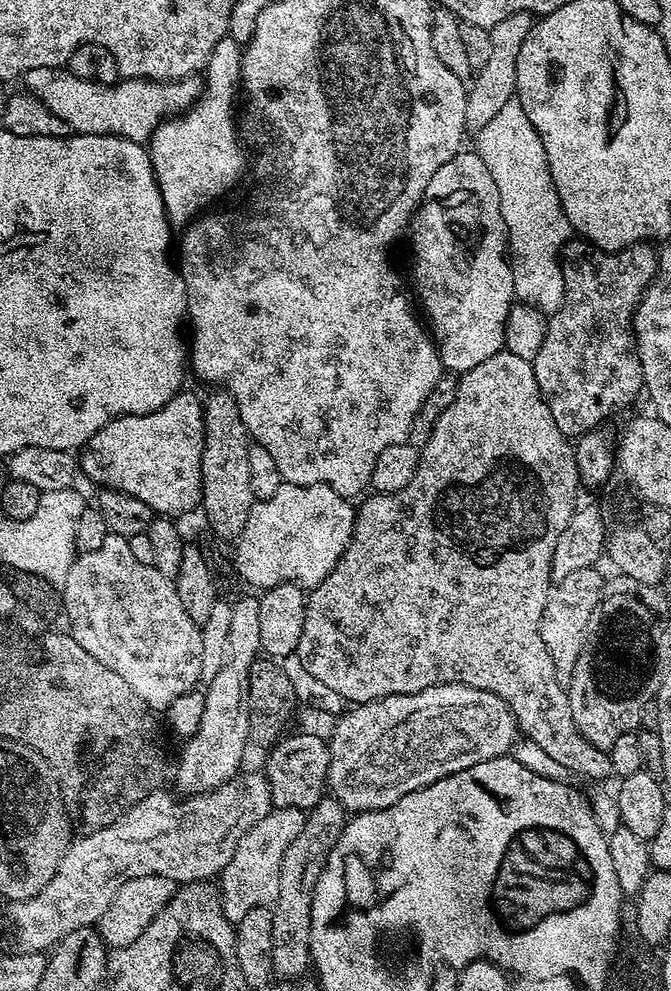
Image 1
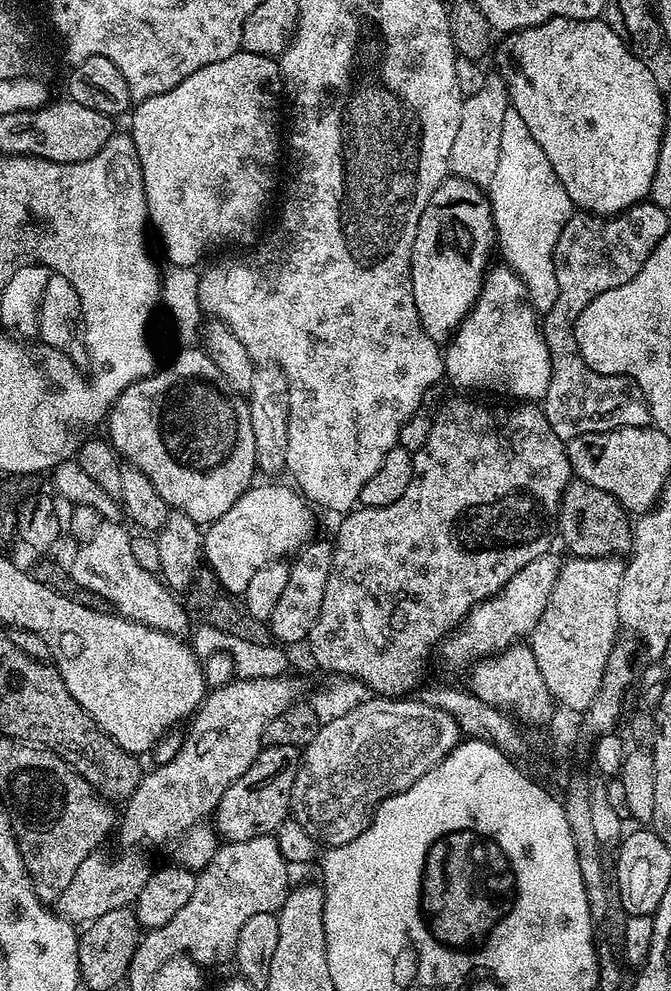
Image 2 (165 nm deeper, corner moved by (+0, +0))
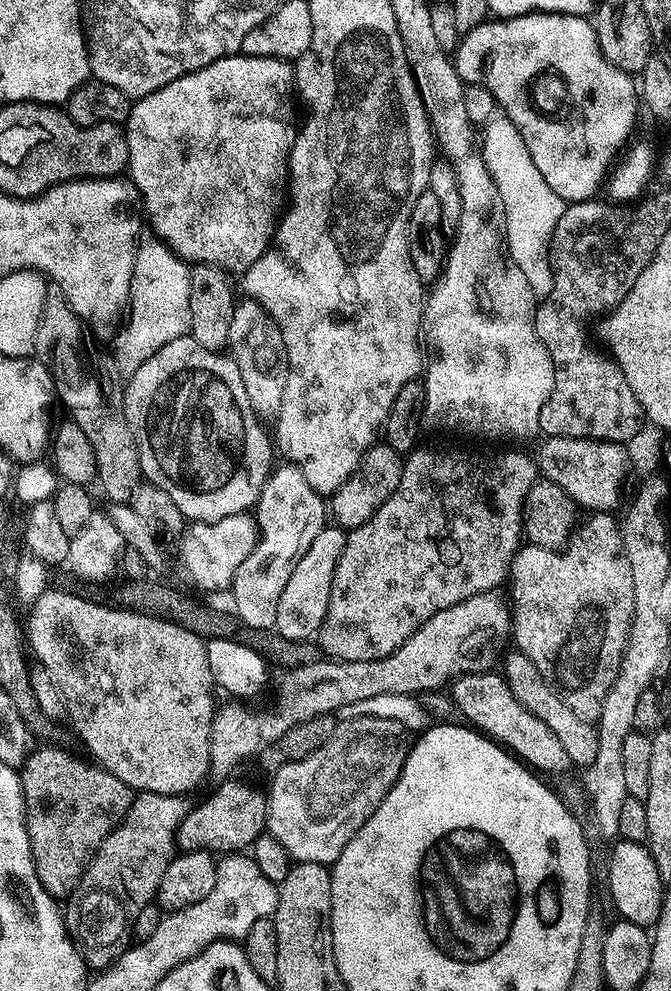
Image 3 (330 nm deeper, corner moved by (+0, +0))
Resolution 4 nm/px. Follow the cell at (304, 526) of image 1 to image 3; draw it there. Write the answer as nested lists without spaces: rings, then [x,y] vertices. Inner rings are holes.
[[[239,512],[230,518],[222,518],[214,522],[192,522],[185,527],[182,535],[179,537],[180,543],[180,560],[184,563],[186,571],[192,575],[192,580],[200,588],[212,592],[215,588],[231,589],[232,579],[238,570],[238,566],[242,566],[242,562],[246,562],[246,558],[250,554],[250,550],[254,550],[258,539],[258,520],[255,515],[248,512]]]

